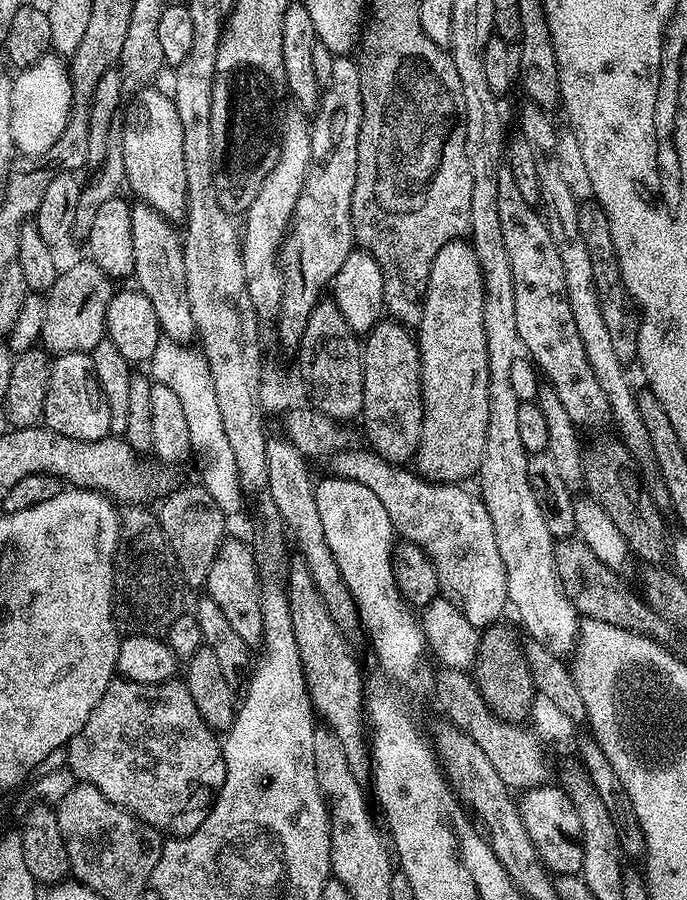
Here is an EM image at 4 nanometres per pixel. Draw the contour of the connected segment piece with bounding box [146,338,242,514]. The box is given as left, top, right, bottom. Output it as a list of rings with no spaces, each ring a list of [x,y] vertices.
[[[161,338],[146,368],[151,379],[162,386],[170,386],[182,405],[182,414],[186,417],[186,427],[190,430],[192,452],[200,452],[200,460],[204,463],[204,480],[202,487],[208,491],[210,498],[218,502],[218,506],[226,514],[232,514],[240,508],[240,488],[242,482],[236,473],[234,450],[230,450],[230,442],[226,438],[226,430],[222,426],[222,414],[218,410],[218,398],[214,394],[212,378],[208,375],[205,361],[196,356],[176,340]]]

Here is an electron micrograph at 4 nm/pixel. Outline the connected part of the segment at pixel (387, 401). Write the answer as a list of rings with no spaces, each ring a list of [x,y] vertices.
[[[381,319],[363,337],[362,353],[364,365],[364,406],[362,421],[364,432],[372,443],[371,451],[389,460],[391,464],[407,465],[415,457],[422,438],[422,418],[424,417],[424,399],[420,385],[420,345],[417,337],[412,336],[405,325],[391,319]]]

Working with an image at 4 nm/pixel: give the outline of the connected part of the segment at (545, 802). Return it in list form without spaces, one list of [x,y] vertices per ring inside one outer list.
[[[551,783],[529,788],[523,793],[522,815],[526,834],[538,850],[549,872],[556,876],[574,876],[582,870],[582,822],[578,822],[578,810],[563,787],[552,788]]]

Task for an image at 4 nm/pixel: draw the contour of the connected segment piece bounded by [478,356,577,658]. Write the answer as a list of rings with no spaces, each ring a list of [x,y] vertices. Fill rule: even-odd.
[[[508,356],[488,358],[490,370],[490,422],[486,426],[486,454],[482,454],[482,466],[478,473],[479,491],[490,518],[494,522],[494,534],[498,542],[498,554],[502,554],[502,562],[506,566],[506,586],[508,587],[508,603],[520,615],[519,627],[532,635],[531,639],[541,644],[553,655],[568,658],[576,651],[574,635],[574,618],[568,616],[568,607],[572,605],[570,598],[564,596],[560,579],[556,573],[554,562],[554,537],[546,530],[544,505],[534,494],[530,486],[530,478],[526,474],[529,453],[522,446],[522,437],[518,435],[518,406],[522,403],[514,394],[514,386],[510,383],[510,365]]]

